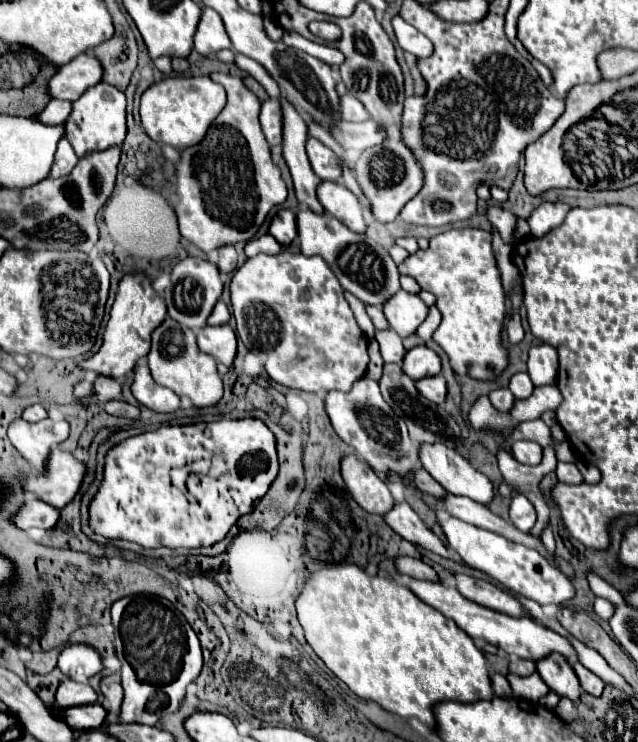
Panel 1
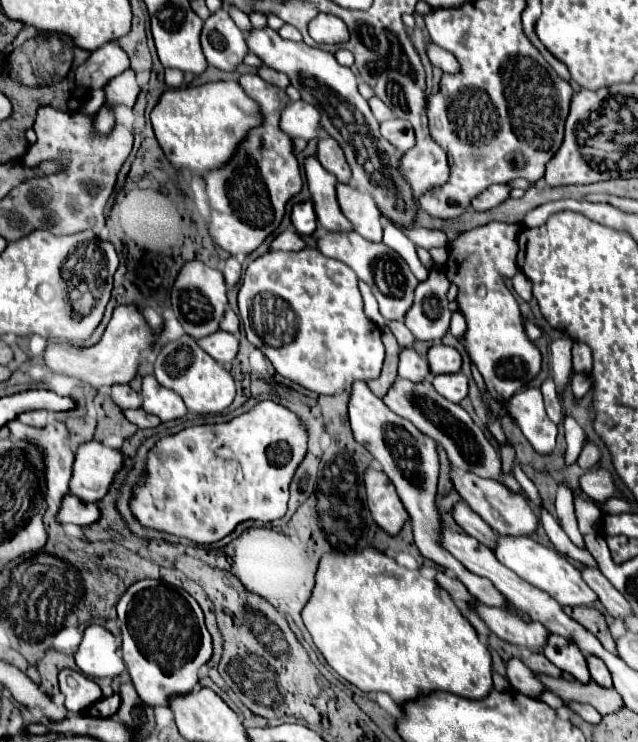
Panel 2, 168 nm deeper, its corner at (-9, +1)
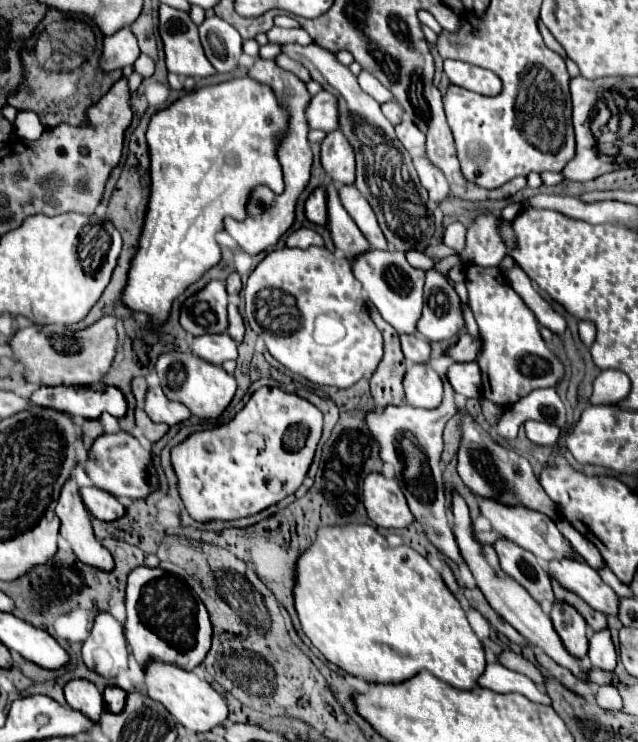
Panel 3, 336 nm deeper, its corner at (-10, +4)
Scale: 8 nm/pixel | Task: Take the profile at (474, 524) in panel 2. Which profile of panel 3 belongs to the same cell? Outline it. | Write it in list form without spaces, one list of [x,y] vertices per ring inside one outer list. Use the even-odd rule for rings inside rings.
[[[506,538],[496,540],[492,546],[498,554],[502,570],[510,578],[514,578],[520,586],[524,586],[536,602],[544,604],[544,602],[554,600],[550,580],[544,574],[544,568],[538,562],[538,558],[534,558],[534,554],[530,554],[528,550],[522,550],[518,544],[514,544]]]

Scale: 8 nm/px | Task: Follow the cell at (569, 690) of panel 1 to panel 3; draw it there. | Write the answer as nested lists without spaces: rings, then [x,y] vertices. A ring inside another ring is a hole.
[[[558,602],[550,612],[552,624],[556,634],[562,638],[562,644],[566,646],[568,654],[574,654],[574,658],[582,660],[588,654],[588,628],[584,618],[568,604]]]

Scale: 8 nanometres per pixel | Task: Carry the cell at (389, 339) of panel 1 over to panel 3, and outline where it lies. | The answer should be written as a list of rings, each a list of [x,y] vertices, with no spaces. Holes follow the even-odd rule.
[[[428,362],[410,366],[404,376],[404,392],[410,406],[436,408],[442,402],[442,378]]]

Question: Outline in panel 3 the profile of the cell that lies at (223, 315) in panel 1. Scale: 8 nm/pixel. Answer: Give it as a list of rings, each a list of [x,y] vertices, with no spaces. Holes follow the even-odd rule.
[[[234,304],[228,306],[228,334],[236,342],[242,342],[242,338],[244,338],[244,322],[242,322],[242,316],[238,314],[238,308]]]

